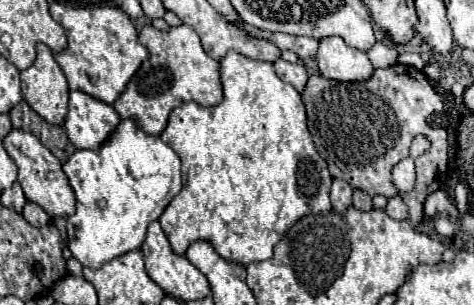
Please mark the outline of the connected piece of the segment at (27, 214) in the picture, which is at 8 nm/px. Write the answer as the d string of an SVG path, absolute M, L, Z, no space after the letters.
M27 203L27 205L25 205L23 217L25 217L33 227L43 227L43 225L47 225L47 223L51 221L49 215L47 215L39 205L35 205L35 203Z

